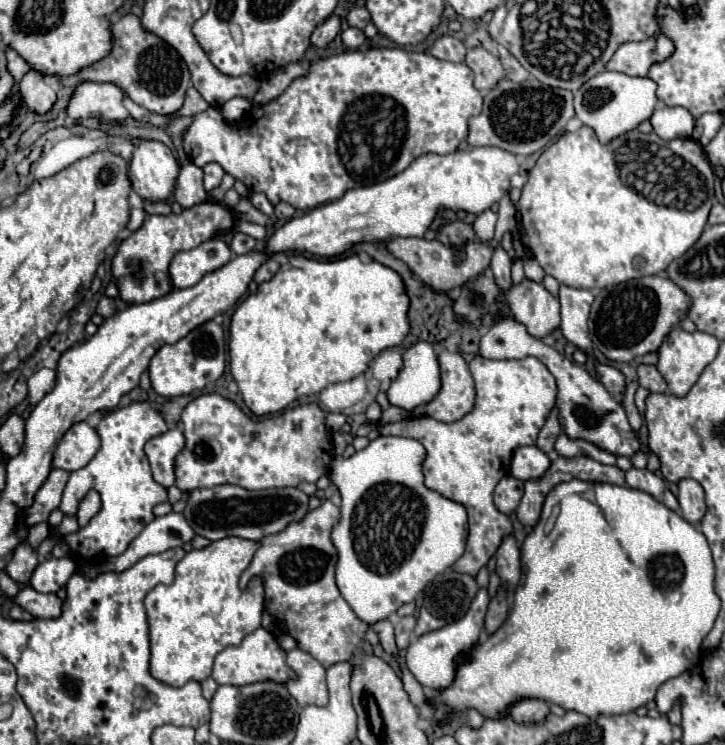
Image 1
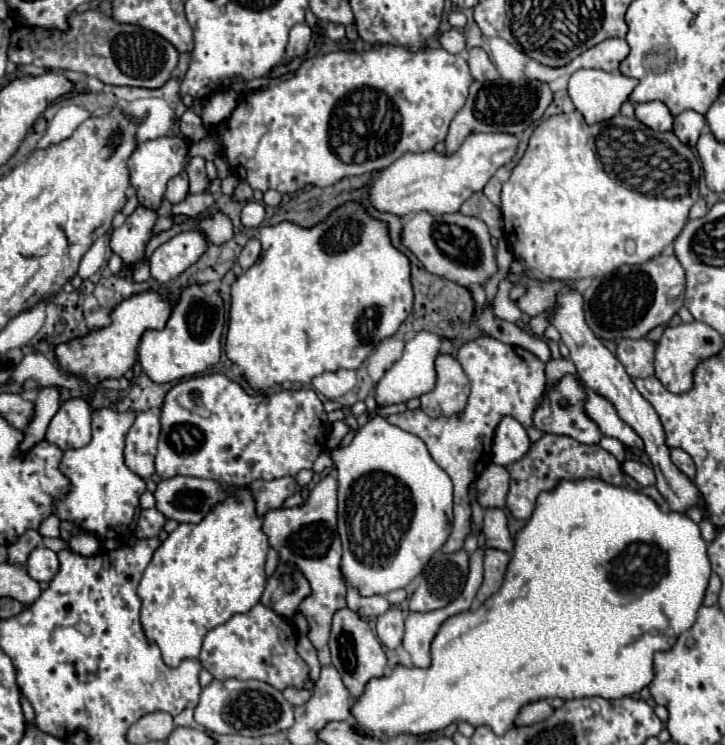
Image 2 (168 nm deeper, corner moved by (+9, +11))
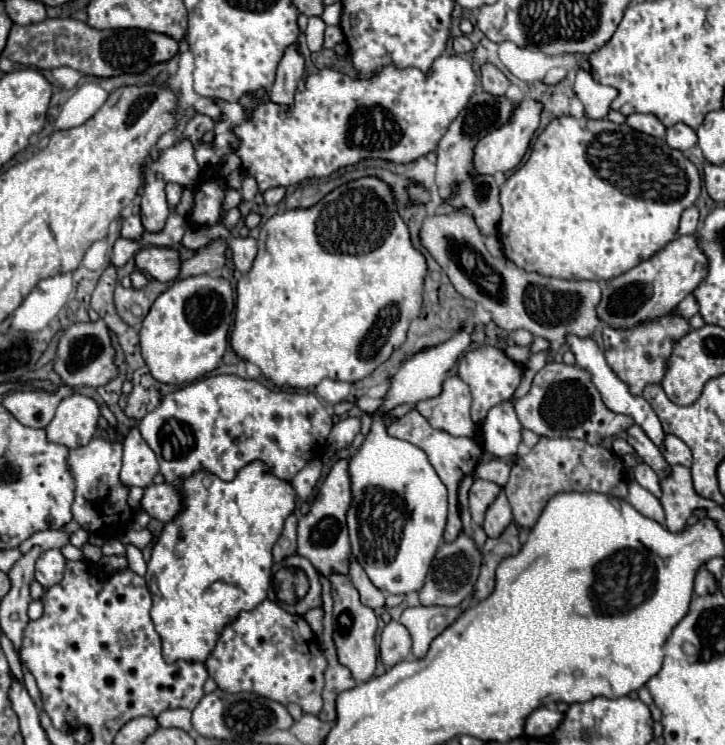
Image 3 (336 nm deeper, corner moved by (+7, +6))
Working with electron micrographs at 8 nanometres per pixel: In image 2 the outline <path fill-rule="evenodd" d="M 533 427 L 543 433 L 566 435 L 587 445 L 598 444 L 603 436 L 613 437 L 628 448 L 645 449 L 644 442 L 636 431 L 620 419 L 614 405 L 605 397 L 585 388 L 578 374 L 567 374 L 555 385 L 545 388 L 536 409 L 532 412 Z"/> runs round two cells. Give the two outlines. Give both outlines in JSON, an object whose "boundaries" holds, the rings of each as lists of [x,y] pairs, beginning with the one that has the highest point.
{"boundaries":[[[[578,374],[564,375],[555,385],[545,388],[536,409],[532,412],[533,427],[543,433],[572,437],[579,443],[598,444],[603,436],[596,422],[586,414],[585,404],[587,404],[587,393]]],[[[585,388],[587,393],[586,414],[596,422],[602,436],[613,437],[622,442],[628,448],[645,449],[644,442],[636,431],[620,419],[614,405],[605,397],[594,393],[592,389]]]]}

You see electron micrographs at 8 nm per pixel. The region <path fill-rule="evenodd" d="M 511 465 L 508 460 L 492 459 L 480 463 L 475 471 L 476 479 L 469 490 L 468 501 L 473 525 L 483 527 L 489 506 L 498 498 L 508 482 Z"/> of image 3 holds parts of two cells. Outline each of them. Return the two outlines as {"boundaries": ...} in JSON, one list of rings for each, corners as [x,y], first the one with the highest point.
{"boundaries":[[[[492,459],[486,463],[480,463],[475,471],[475,476],[482,480],[495,482],[495,485],[504,487],[508,482],[511,473],[511,465],[508,460],[496,460]]],[[[474,479],[469,490],[468,501],[473,525],[483,527],[485,514],[489,506],[498,498],[503,487],[495,485],[495,482]]]]}

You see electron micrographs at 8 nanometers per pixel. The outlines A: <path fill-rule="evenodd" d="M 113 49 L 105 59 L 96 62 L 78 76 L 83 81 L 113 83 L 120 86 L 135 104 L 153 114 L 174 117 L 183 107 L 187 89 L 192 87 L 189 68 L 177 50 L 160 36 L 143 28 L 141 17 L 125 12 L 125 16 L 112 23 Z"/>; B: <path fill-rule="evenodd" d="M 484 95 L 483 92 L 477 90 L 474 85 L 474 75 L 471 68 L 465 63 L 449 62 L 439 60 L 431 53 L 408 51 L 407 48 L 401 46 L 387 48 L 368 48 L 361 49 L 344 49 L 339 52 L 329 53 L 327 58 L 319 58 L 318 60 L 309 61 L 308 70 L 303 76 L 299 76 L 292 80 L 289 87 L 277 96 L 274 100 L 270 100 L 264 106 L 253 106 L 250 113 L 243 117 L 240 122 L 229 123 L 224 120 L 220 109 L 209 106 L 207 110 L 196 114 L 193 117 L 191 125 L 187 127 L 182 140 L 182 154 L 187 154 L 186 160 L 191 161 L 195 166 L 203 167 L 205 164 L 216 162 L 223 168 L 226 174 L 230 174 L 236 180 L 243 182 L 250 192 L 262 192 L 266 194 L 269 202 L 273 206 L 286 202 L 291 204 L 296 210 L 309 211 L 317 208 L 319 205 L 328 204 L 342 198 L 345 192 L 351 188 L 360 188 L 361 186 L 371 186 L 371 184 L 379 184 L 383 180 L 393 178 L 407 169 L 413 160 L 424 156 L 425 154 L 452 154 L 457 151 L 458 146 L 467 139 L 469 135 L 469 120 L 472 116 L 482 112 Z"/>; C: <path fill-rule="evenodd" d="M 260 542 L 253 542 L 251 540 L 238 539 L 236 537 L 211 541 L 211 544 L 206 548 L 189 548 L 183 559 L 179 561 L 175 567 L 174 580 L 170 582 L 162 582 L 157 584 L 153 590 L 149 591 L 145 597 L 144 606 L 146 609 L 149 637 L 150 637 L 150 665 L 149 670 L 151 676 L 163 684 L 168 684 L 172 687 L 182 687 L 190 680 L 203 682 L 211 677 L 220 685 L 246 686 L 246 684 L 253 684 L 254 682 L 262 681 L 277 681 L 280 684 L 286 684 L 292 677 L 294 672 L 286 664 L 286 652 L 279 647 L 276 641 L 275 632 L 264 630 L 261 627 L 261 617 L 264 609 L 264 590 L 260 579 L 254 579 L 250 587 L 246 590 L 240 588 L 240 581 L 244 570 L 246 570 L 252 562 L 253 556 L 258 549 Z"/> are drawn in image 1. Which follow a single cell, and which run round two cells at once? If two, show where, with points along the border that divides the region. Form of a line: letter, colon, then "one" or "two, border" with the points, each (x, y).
A: one
B: one
C: two, border (260, 627), (254, 629), (237, 645), (225, 647), (213, 660), (211, 676)

